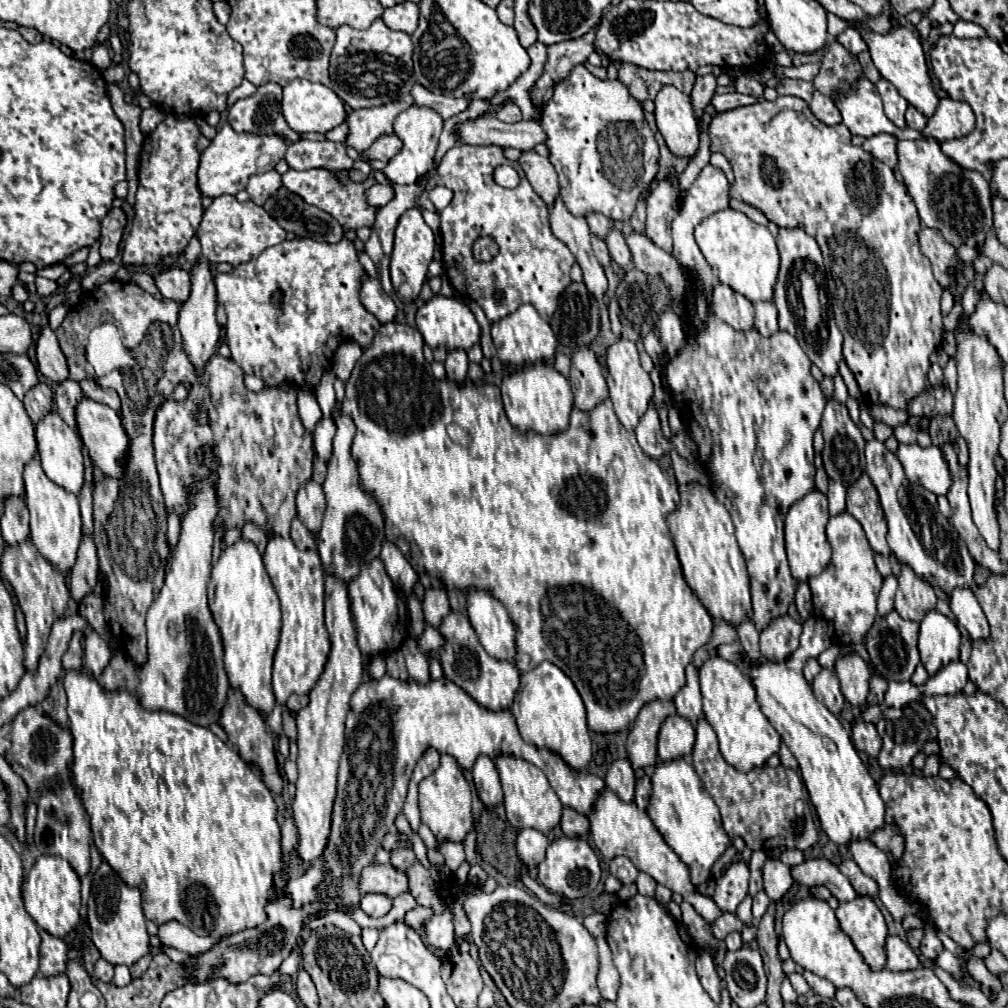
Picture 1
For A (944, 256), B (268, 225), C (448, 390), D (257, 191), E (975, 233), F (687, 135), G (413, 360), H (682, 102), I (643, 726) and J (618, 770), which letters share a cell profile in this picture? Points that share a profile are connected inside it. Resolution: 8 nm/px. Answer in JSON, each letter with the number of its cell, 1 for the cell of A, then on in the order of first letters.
{"A":1,"B":2,"C":3,"D":4,"E":5,"F":6,"G":3,"H":6,"I":7,"J":8}

